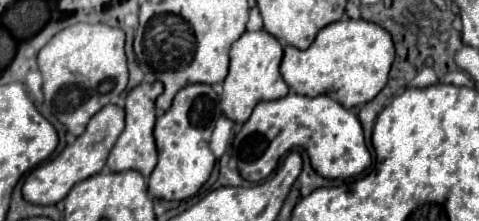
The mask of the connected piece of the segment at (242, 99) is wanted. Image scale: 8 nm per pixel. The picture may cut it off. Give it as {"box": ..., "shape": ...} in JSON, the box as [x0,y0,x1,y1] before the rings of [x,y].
{"box":[220,30,288,124],"shape":[[[266,30],[244,32],[232,44],[230,70],[224,80],[224,92],[220,96],[222,110],[230,120],[244,124],[250,118],[250,114],[258,102],[278,100],[288,94],[288,86],[280,76],[280,62],[282,62],[282,44]]]}

